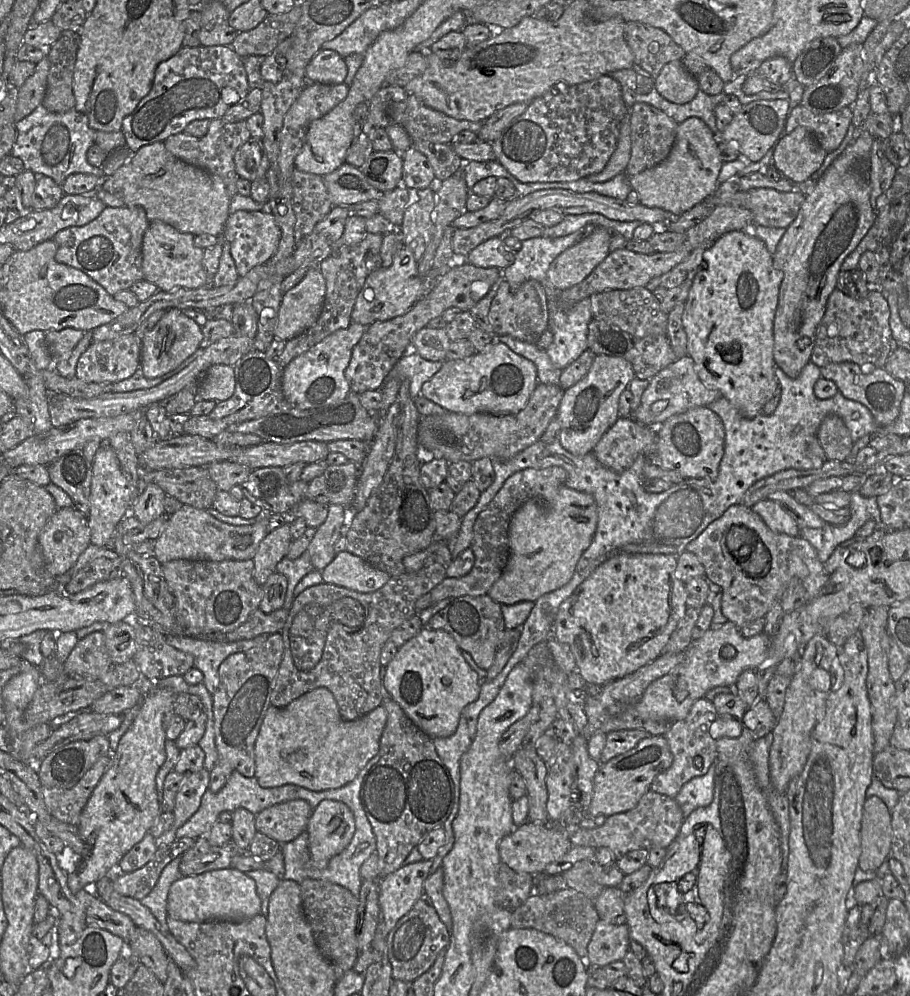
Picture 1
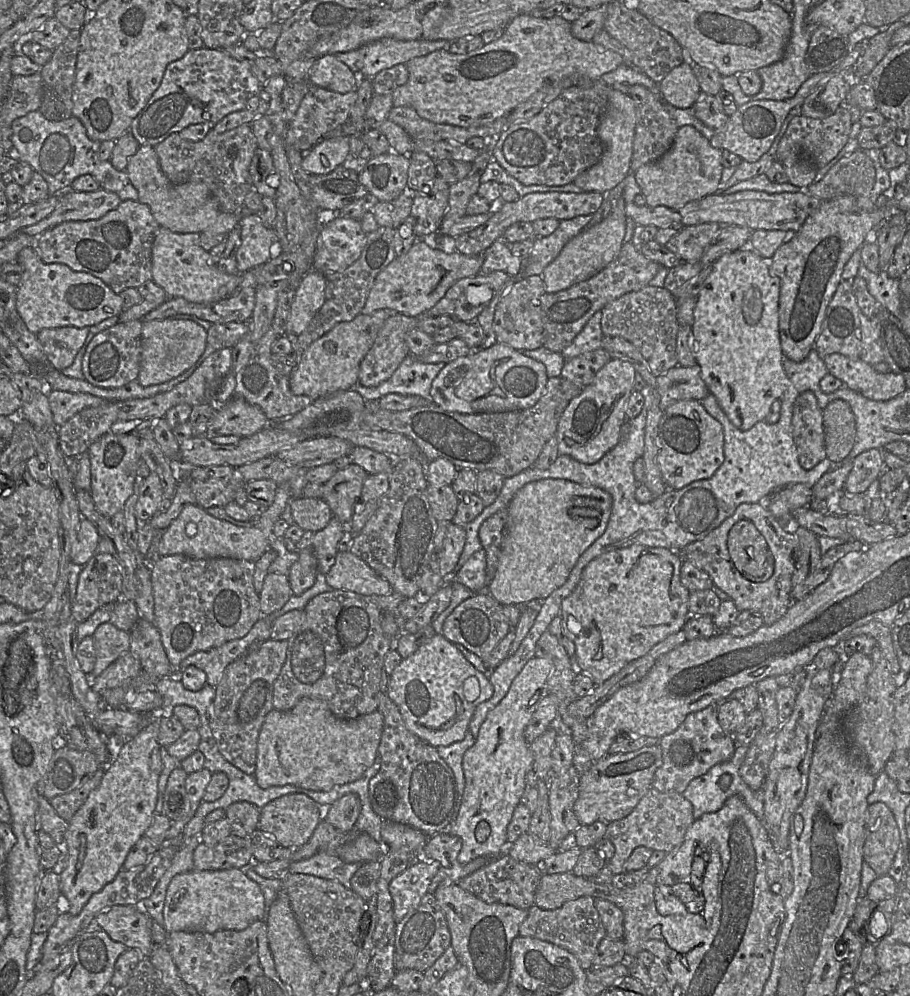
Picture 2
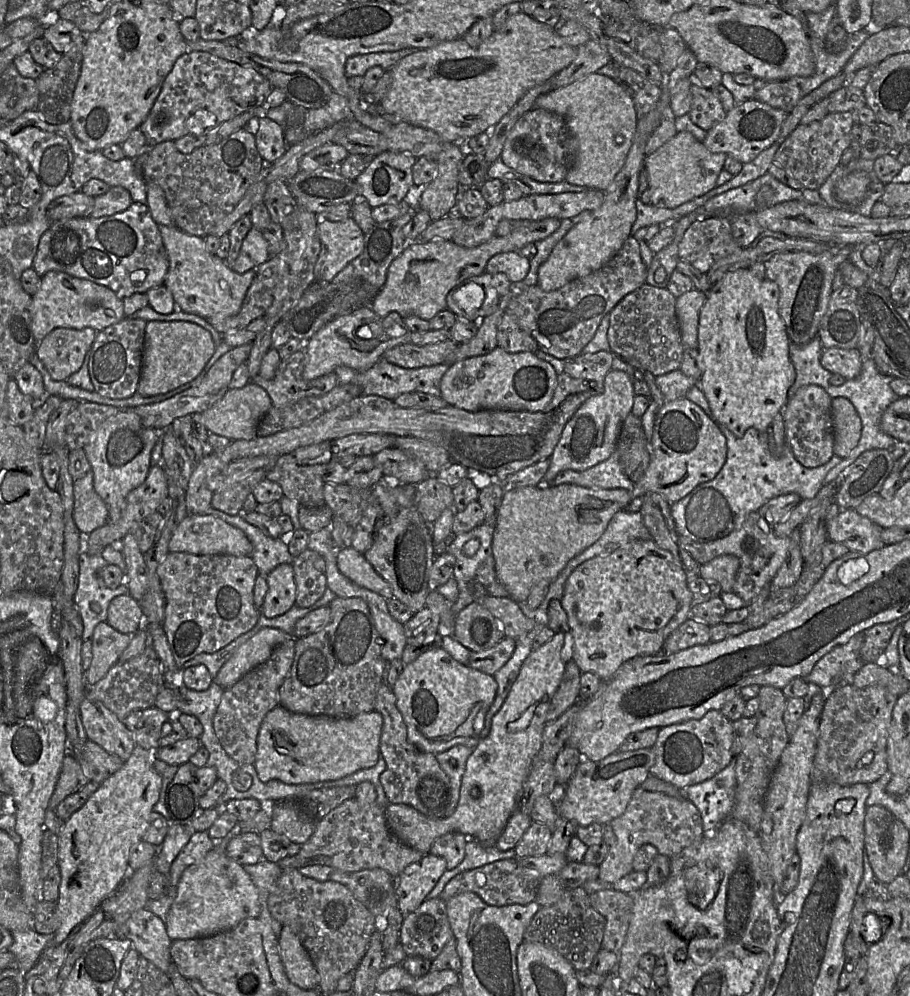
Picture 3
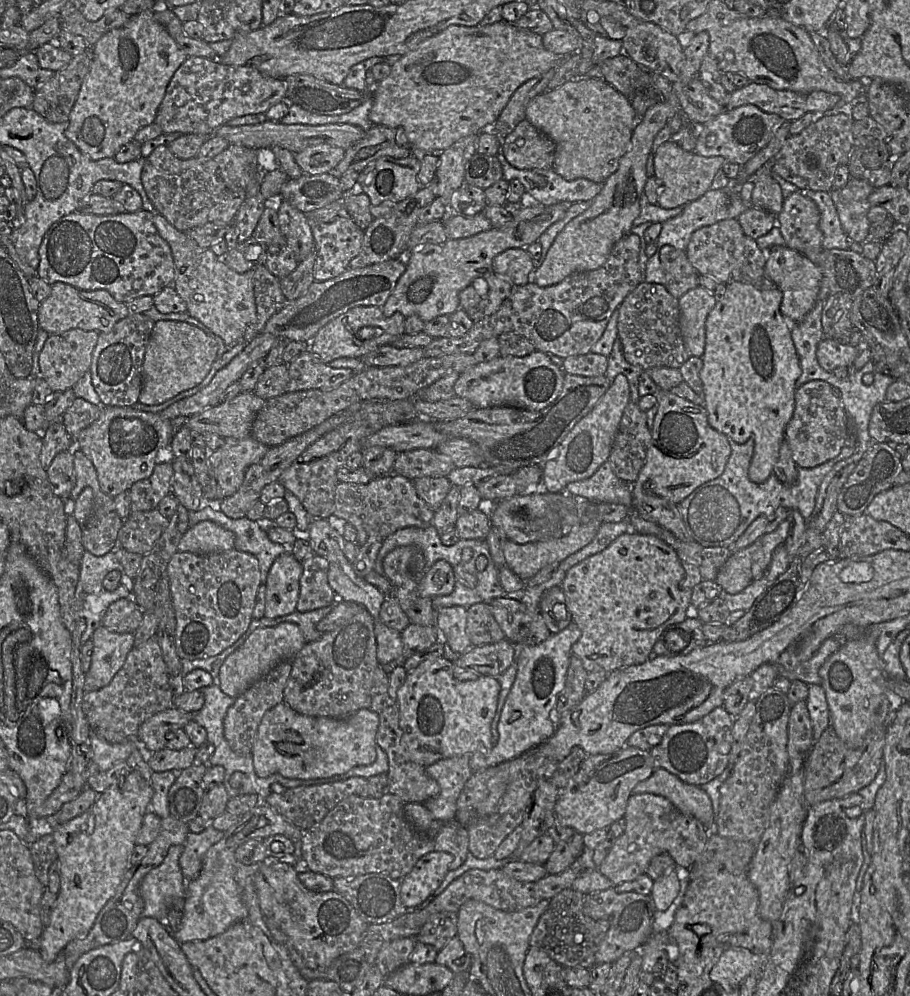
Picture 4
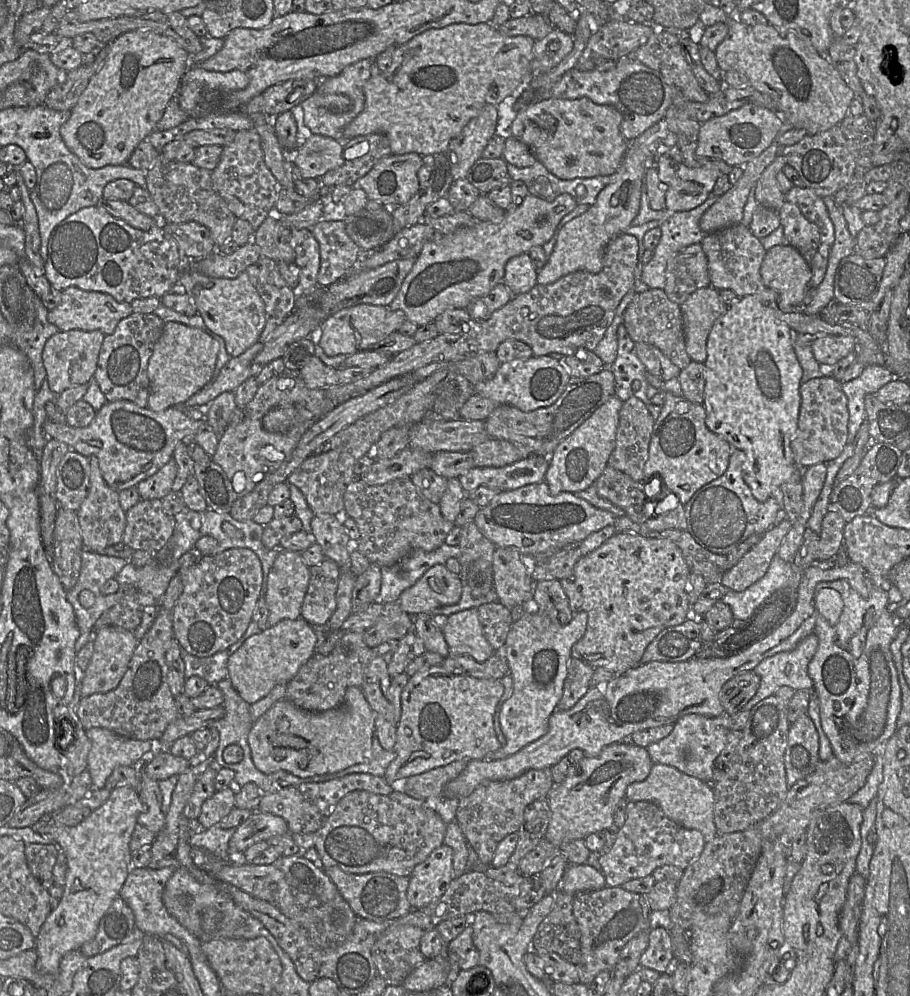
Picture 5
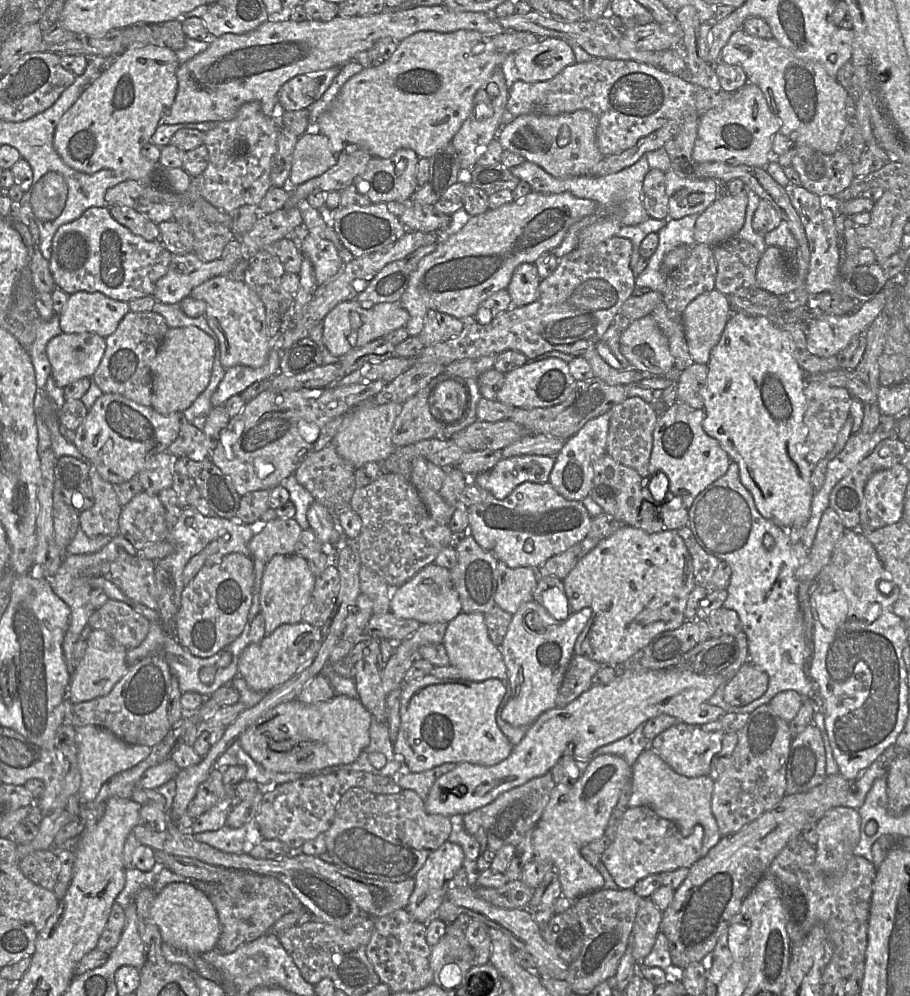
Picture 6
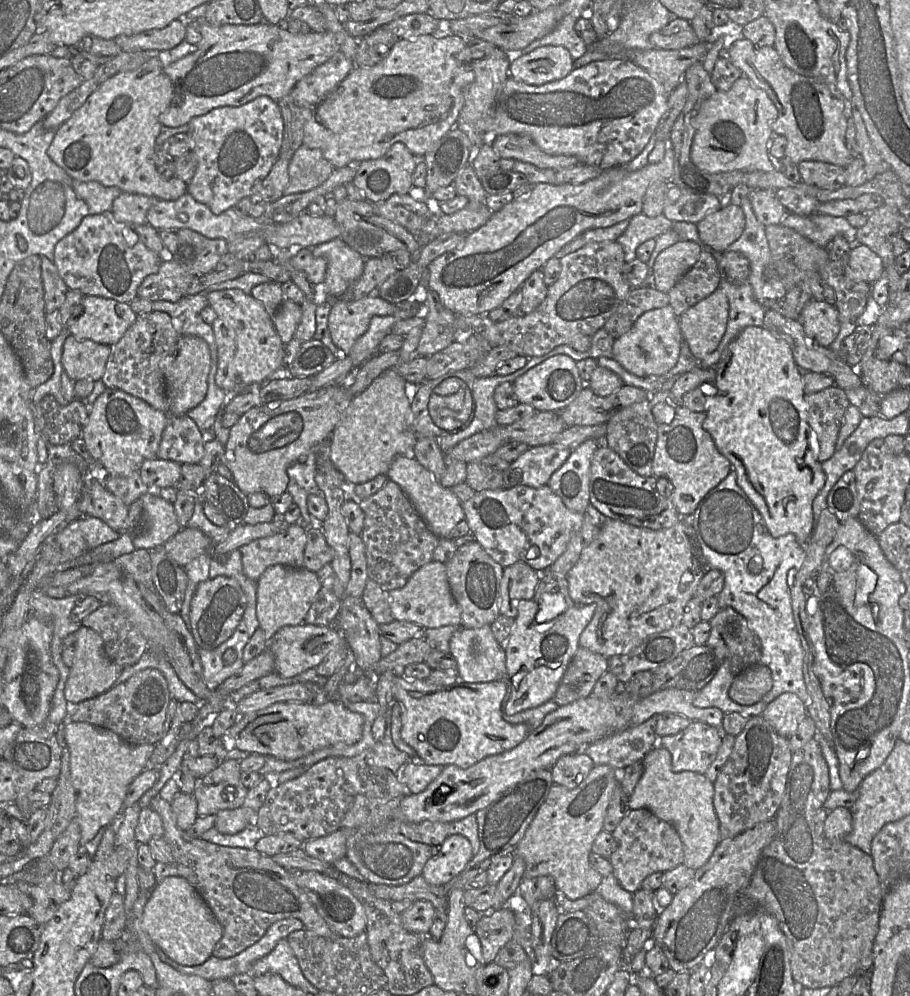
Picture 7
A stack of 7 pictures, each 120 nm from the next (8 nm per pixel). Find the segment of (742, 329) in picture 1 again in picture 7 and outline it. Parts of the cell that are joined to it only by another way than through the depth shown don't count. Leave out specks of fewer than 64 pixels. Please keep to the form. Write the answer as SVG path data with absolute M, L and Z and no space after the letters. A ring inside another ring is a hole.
M758 326L745 327L728 344L728 346L724 350L721 358L719 359L718 363L716 364L715 370L716 370L715 386L717 388L717 393L715 395L713 395L713 396L706 397L706 404L705 404L706 418L705 418L705 420L702 423L703 429L706 430L711 435L717 450L730 461L731 469L734 469L735 472L736 472L736 478L737 478L738 486L745 492L747 497L750 499L750 501L753 503L755 508L759 511L759 513L763 517L765 525L766 525L769 533L771 534L771 536L774 537L774 538L778 538L778 537L780 537L782 535L791 533L791 534L793 534L796 537L796 540L798 541L799 544L805 545L808 542L808 540L809 540L809 538L811 537L811 534L812 534L812 523L813 523L812 503L813 503L814 498L816 497L816 495L818 494L818 492L823 487L823 485L824 485L824 483L826 481L826 476L825 476L825 473L822 470L821 463L817 459L817 444L816 444L815 437L813 435L813 430L810 428L810 426L809 426L809 424L807 422L807 404L804 401L804 390L803 390L802 377L803 377L804 372L810 372L810 371L801 371L800 368L797 366L797 364L794 361L794 358L793 358L793 355L792 355L792 351L791 351L788 343L785 342L784 340L782 340L781 338L778 338L775 335L773 335L769 330L767 330L763 326L760 326L760 327L758 327Z

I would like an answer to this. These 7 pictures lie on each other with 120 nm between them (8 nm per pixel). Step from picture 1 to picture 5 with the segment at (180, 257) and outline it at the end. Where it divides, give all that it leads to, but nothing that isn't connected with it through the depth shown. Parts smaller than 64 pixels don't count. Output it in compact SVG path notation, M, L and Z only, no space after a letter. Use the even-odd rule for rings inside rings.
M183 261L179 289L195 303L197 312L206 326L221 336L231 357L237 357L258 342L266 324L265 304L245 272L236 278L214 278L190 269Z

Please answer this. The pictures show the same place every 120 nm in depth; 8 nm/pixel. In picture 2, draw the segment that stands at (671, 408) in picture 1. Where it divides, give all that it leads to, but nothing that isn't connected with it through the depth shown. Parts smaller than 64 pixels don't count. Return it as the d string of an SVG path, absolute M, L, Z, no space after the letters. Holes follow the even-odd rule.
M698 364L691 367L677 365L656 377L655 390L661 410L681 400L701 401L710 394L700 372Z

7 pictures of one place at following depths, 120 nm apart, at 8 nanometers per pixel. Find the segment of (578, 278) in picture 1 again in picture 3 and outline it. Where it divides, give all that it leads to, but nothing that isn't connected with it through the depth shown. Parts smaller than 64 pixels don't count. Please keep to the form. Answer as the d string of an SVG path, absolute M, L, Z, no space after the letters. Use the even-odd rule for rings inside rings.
M686 47L678 58L674 70L665 75L661 84L661 96L654 108L637 120L636 131L626 161L616 175L612 185L605 192L602 205L593 210L583 221L576 224L554 247L547 260L538 269L537 285L545 292L557 290L578 277L587 276L609 262L622 248L631 234L631 228L636 220L636 199L638 198L639 175L644 167L646 143L659 126L662 113L670 106L671 90L676 84L691 77L698 61L694 53Z

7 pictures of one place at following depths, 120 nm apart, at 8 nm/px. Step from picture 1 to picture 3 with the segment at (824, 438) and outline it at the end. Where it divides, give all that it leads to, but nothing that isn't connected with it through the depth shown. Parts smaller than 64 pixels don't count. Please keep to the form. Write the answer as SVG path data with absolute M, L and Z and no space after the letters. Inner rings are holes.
M845 397L832 399L831 416L834 430L834 455L847 458L857 446L862 423L853 404Z

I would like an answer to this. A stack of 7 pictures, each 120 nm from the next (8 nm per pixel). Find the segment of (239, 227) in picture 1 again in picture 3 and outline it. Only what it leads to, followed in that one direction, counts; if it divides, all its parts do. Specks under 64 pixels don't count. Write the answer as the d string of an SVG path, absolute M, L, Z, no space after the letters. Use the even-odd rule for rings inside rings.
M253 226L244 238L238 257L231 268L242 274L248 270L256 269L268 259L268 242L262 232Z

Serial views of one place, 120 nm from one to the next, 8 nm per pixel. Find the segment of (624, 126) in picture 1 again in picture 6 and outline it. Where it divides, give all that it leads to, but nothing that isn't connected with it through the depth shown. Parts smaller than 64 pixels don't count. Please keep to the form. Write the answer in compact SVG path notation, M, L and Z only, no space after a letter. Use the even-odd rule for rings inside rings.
M577 110L557 116L536 114L520 115L504 125L497 135L504 150L523 156L527 161L537 164L550 175L559 178L570 178L590 175L591 169L603 158L596 141L598 118L588 110Z

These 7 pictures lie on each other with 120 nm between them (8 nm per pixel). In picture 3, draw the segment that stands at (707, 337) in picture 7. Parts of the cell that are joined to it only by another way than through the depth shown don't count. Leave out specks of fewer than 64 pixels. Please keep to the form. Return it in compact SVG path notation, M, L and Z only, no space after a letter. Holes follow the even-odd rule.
M696 289L676 298L675 310L684 348L698 347L699 315L706 300L706 293Z

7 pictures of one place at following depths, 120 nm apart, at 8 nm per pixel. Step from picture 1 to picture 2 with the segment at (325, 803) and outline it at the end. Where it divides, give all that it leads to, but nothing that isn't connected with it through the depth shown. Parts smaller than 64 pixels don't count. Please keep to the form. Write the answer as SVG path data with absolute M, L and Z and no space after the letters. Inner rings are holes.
M346 794L323 810L323 819L342 832L353 829L361 811L358 795Z

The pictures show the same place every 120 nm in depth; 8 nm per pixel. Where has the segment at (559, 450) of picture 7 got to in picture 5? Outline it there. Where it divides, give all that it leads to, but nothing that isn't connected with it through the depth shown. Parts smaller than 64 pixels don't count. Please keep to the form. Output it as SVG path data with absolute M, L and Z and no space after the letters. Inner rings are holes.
M530 455L503 467L474 467L458 480L465 493L474 491L479 486L497 491L511 491L544 481L549 463L549 457Z

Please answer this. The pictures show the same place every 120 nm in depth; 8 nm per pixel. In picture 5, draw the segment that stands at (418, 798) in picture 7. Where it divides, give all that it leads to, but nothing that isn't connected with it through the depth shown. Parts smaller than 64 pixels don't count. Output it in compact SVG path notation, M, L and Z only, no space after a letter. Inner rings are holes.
M851 561L843 566L813 564L803 574L792 613L762 640L727 658L693 657L683 662L652 661L615 674L605 684L590 687L571 709L553 712L549 718L548 732L512 756L494 761L470 760L461 774L445 785L443 795L460 800L469 796L483 781L506 781L532 769L551 768L573 749L581 749L585 756L595 757L604 747L627 740L637 731L675 724L686 715L725 715L719 699L722 686L734 676L753 670L764 659L793 650L802 639L813 633L816 624L816 586L840 579L847 580L862 597L868 597L866 570L860 564Z

